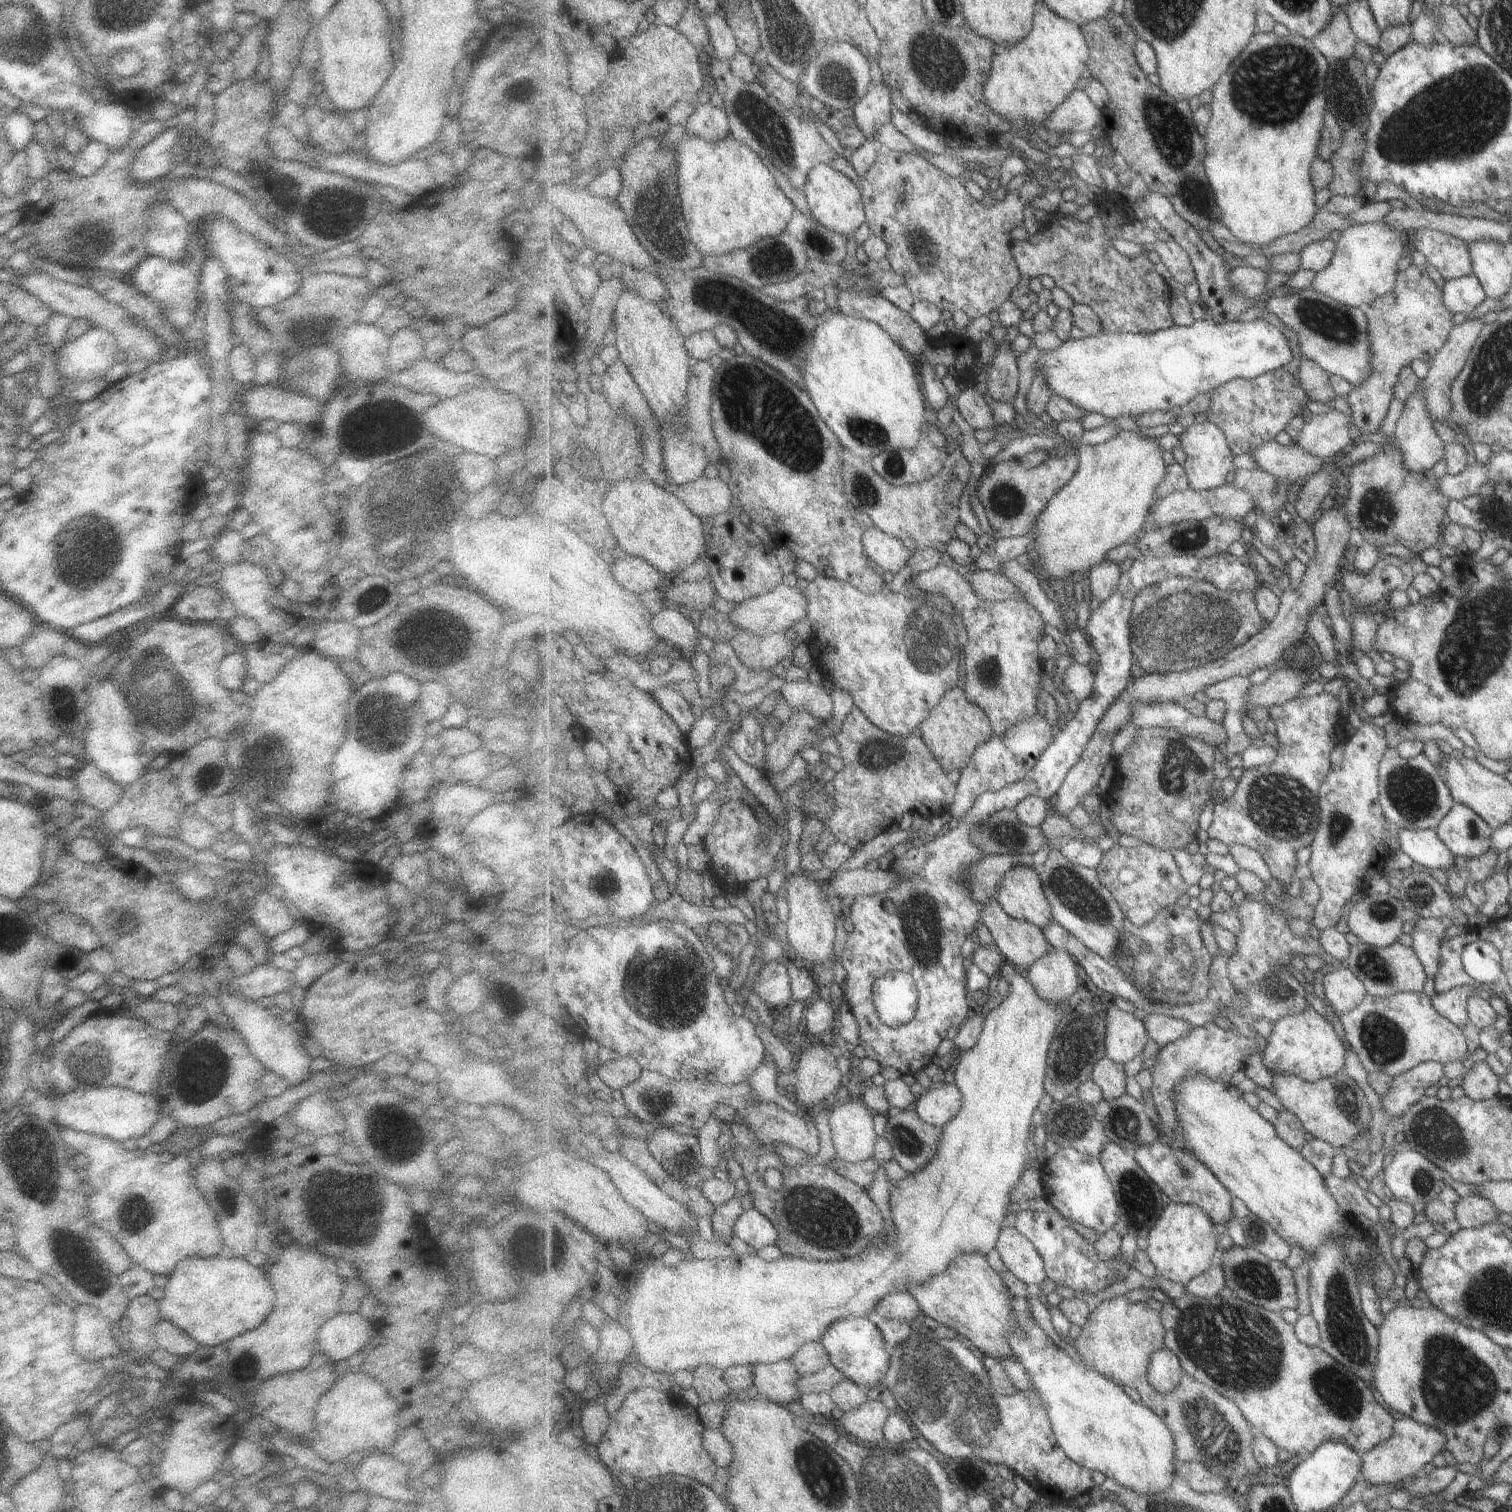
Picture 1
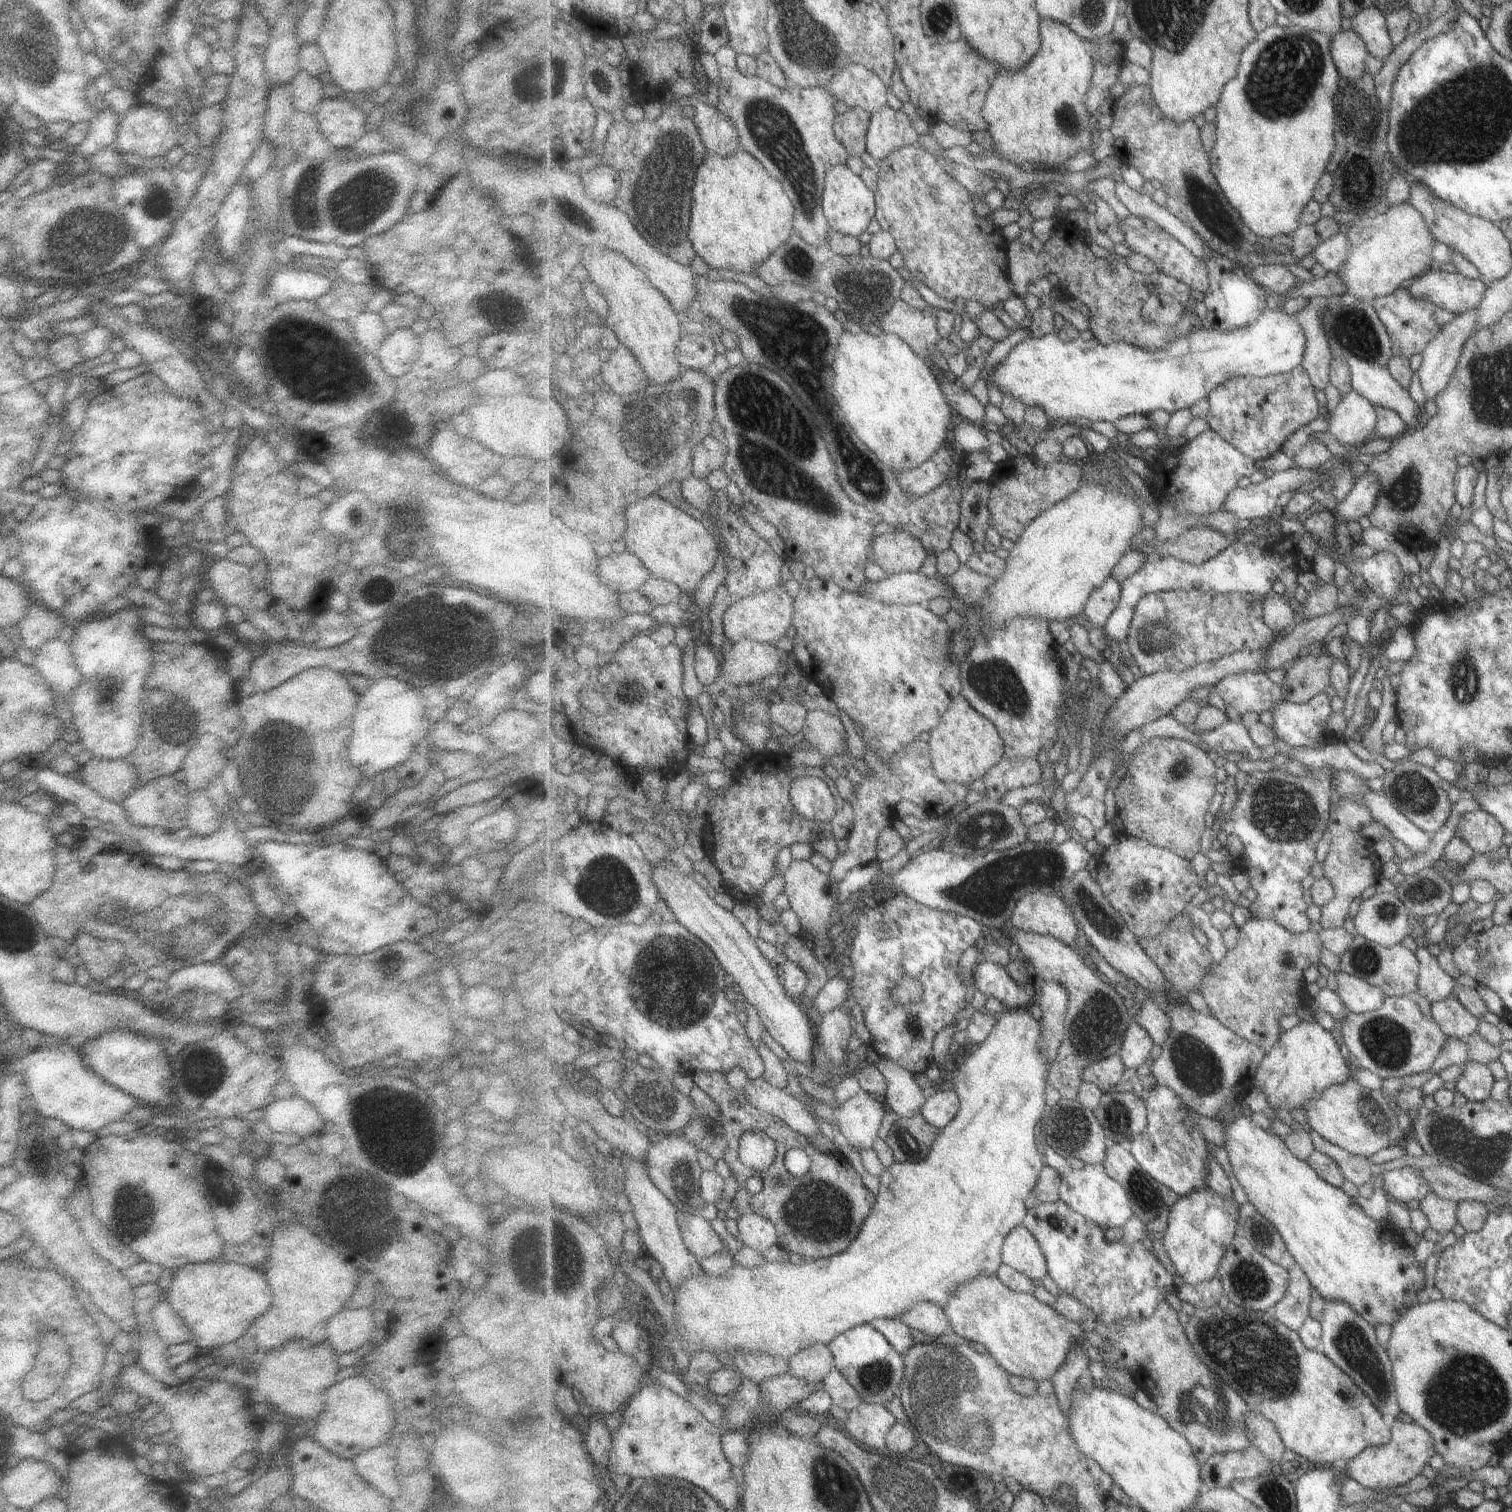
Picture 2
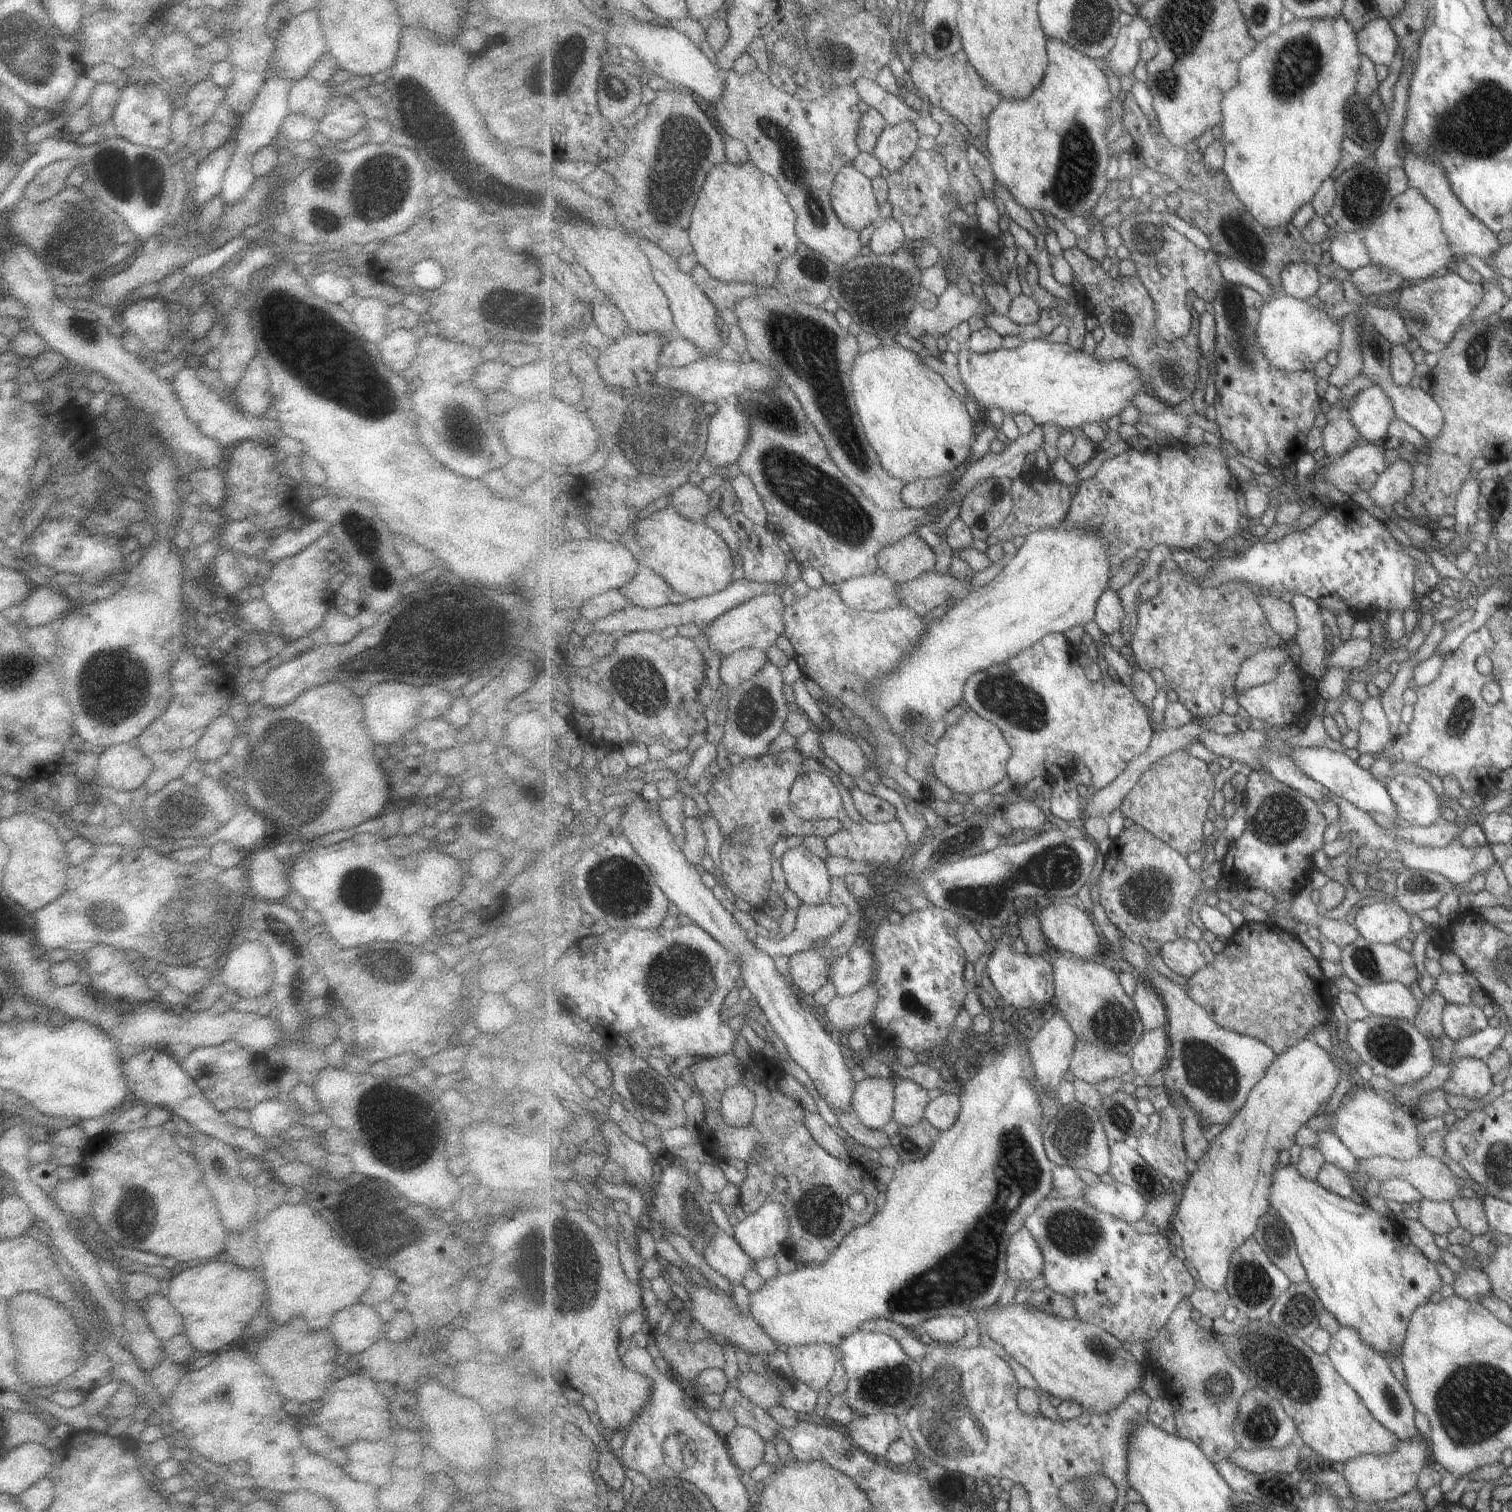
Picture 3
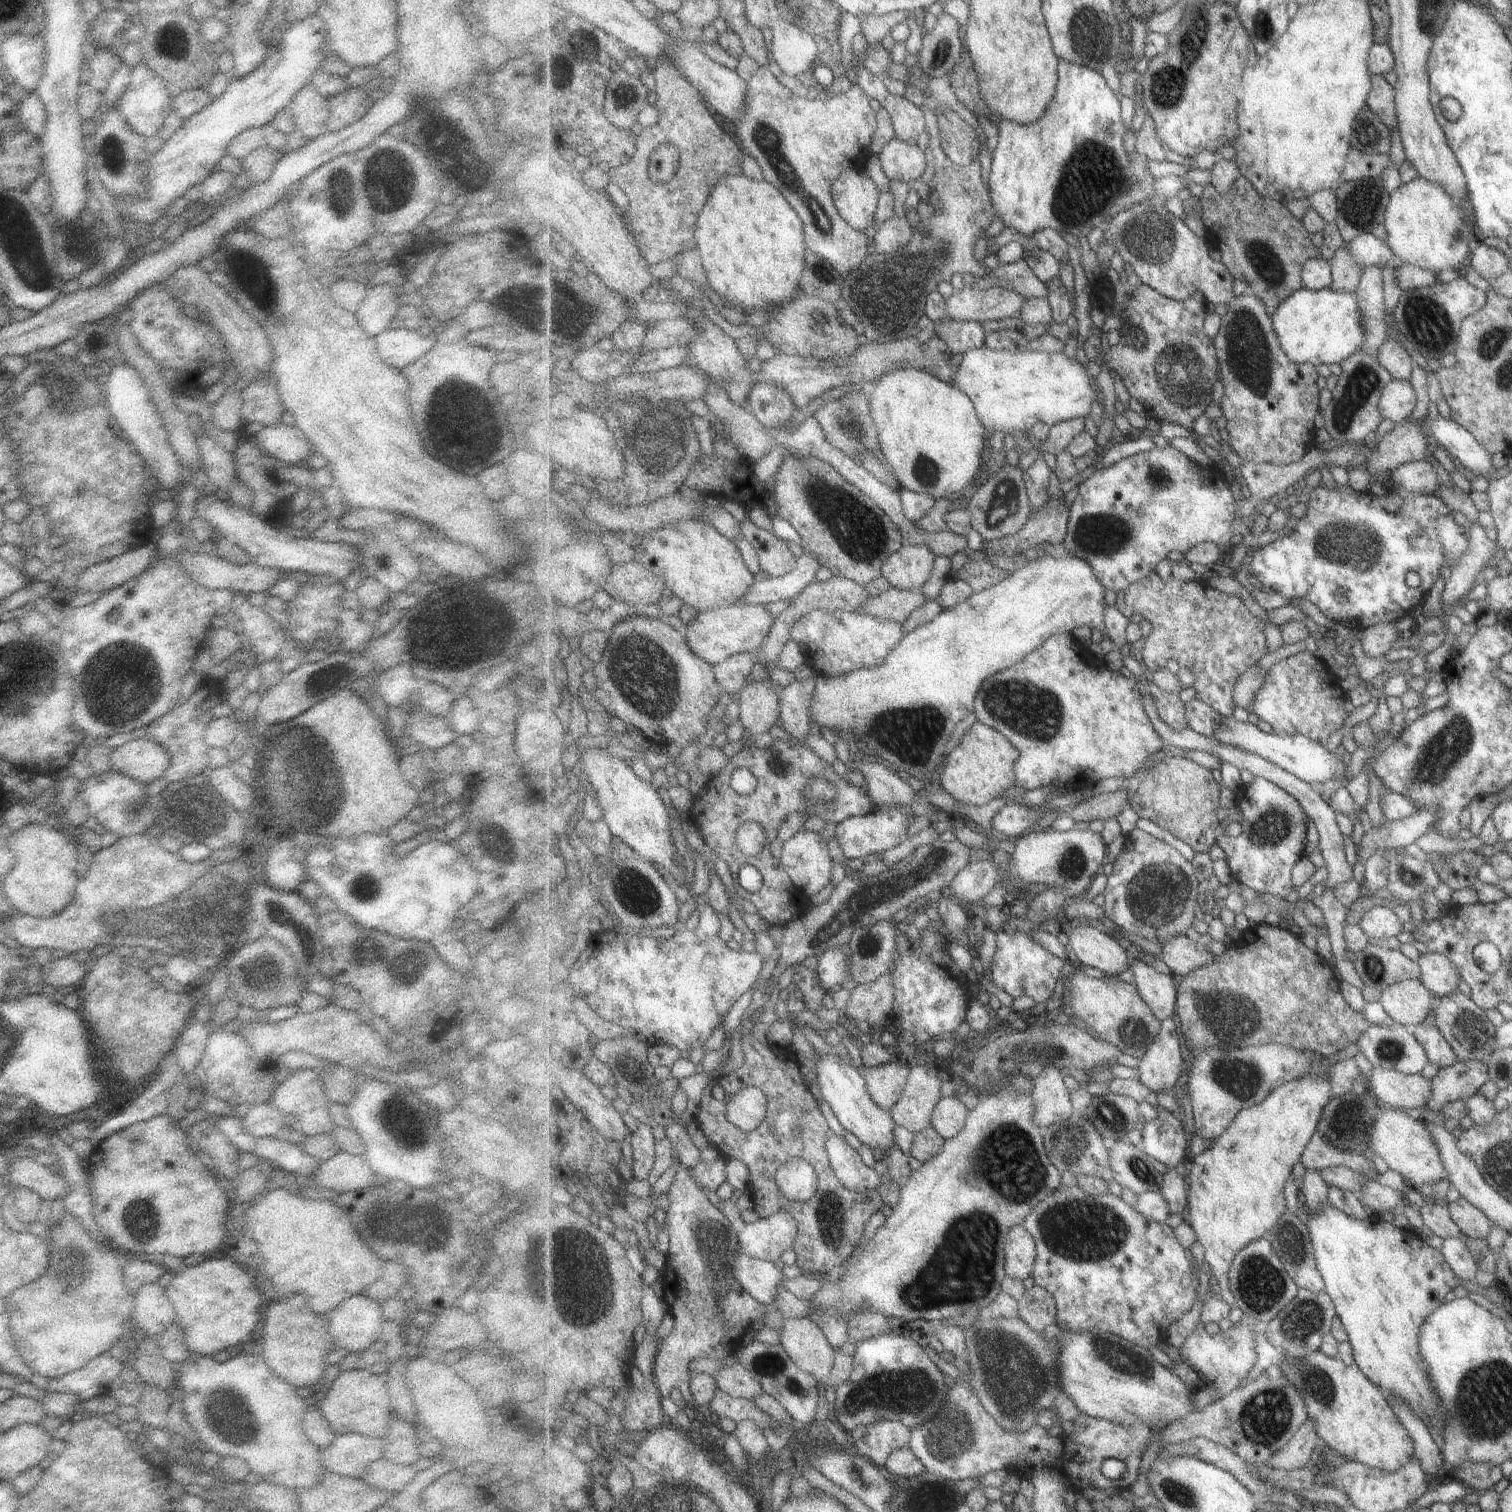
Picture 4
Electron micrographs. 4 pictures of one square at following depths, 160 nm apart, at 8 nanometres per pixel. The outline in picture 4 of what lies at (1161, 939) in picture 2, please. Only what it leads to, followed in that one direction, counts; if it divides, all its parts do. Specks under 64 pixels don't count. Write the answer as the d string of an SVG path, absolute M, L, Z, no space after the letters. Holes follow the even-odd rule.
M1183 934L1163 944L1161 960L1173 973L1185 976L1211 963L1215 957L1207 950L1207 939L1193 941Z

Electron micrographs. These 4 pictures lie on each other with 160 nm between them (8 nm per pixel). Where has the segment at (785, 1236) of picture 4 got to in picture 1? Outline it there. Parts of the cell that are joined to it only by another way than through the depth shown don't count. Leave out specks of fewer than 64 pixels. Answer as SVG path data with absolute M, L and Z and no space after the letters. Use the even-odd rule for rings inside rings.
M752 1206L744 1210L735 1222L734 1236L758 1252L766 1246L775 1245L779 1231L767 1216Z

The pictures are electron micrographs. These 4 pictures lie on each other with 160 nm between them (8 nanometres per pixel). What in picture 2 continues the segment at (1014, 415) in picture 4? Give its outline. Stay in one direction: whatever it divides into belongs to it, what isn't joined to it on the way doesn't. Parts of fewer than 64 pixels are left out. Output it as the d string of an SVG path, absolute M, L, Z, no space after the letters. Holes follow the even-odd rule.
M1267 308L1256 321L1234 331L1223 332L1212 326L1208 330L1193 328L1186 335L1178 336L1162 349L1144 349L1125 341L1103 344L1096 338L1064 341L1055 331L1042 337L1030 336L1015 345L994 367L987 384L993 382L1003 395L1023 401L1027 408L1042 408L1052 422L1057 418L1071 421L1084 417L1093 422L1108 420L1115 424L1126 416L1148 415L1159 408L1170 414L1186 409L1235 375L1264 377L1291 372L1301 367L1308 348L1308 336L1297 313L1287 314L1283 309Z

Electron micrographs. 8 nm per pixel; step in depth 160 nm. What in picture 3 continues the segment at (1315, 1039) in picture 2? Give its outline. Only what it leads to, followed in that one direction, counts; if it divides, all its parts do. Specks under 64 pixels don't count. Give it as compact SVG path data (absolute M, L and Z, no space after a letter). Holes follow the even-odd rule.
M1312 1038L1300 1040L1286 1051L1278 1053L1275 1062L1248 1096L1246 1105L1198 1159L1198 1169L1191 1174L1183 1188L1172 1225L1181 1236L1185 1262L1197 1273L1201 1286L1215 1292L1227 1286L1232 1254L1254 1236L1260 1220L1272 1206L1271 1194L1274 1174L1279 1165L1279 1150L1288 1151L1297 1144L1296 1136L1313 1116L1317 1116L1323 1102L1329 1100L1341 1076L1331 1051L1324 1050Z

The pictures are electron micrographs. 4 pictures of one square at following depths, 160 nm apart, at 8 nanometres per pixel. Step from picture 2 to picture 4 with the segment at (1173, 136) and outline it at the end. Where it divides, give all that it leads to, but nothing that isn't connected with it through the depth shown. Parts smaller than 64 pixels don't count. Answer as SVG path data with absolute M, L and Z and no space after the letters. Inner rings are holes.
M1241 176L1226 195L1220 193L1213 184L1207 184L1200 199L1203 203L1203 225L1220 243L1223 261L1231 269L1235 279L1246 280L1247 293L1259 297L1266 304L1265 308L1270 315L1286 298L1304 288L1304 264L1309 259L1321 257L1322 249L1313 245L1310 232L1305 228L1302 219L1293 216L1287 203L1277 198L1262 197L1245 176Z

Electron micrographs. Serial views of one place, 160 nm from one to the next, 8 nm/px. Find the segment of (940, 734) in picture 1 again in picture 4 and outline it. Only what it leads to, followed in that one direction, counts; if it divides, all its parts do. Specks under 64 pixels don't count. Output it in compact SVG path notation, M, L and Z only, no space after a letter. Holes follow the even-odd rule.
M976 721L966 733L961 733L959 744L948 754L940 768L941 787L958 802L977 805L981 809L1001 796L1011 799L1016 790L1014 764L1020 750L993 727Z

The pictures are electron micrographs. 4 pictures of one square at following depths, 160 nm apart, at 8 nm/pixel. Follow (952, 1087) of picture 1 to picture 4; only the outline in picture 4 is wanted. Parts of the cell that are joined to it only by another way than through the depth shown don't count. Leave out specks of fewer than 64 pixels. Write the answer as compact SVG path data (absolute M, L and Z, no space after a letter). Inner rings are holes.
M957 1095L943 1097L933 1111L931 1126L948 1141L965 1128L969 1111Z

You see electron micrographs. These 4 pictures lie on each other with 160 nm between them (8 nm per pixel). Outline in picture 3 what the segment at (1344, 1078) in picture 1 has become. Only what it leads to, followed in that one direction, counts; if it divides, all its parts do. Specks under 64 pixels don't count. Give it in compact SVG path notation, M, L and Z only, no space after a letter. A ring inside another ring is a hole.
M1353 1086L1351 1089L1351 1099L1343 1106L1339 1105L1339 1109L1336 1110L1333 1134L1341 1139L1359 1161L1383 1155L1406 1161L1425 1154L1423 1143L1419 1142L1417 1124L1420 1118L1417 1115L1399 1106L1389 1095L1370 1086Z

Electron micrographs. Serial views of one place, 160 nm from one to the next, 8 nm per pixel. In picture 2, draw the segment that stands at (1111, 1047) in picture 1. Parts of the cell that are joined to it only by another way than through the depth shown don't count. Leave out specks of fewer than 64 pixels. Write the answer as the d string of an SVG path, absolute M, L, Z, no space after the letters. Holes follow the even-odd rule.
M1135 1022L1127 1027L1122 1049L1118 1052L1127 1068L1141 1068L1143 1064L1151 1064L1151 1050L1156 1042L1153 1037L1139 1023Z

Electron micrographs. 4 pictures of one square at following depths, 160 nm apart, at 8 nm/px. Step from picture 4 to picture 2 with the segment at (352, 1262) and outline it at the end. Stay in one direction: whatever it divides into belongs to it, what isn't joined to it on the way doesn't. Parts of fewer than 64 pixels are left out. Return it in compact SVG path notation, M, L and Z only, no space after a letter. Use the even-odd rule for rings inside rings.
M293 1219L279 1222L273 1231L265 1266L265 1278L273 1304L263 1316L253 1321L247 1332L254 1336L256 1344L256 1353L250 1358L255 1366L262 1363L271 1348L283 1344L287 1338L303 1338L313 1344L323 1342L327 1321L345 1308L359 1282L353 1266L345 1258L325 1246L313 1230Z

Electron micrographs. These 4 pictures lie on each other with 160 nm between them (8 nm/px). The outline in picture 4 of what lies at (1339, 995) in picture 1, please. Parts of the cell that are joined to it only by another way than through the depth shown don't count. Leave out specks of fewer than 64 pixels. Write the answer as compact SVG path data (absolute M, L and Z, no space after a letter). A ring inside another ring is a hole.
M1421 979L1404 980L1381 992L1379 1001L1397 1023L1420 1025L1429 1014L1437 995Z

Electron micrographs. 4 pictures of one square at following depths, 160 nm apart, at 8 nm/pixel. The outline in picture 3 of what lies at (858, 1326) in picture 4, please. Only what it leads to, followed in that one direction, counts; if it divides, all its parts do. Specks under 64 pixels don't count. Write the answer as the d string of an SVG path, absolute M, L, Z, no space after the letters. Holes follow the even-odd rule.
M875 1317L866 1320L861 1326L861 1331L877 1331L878 1333L887 1334L901 1343L903 1350L921 1362L933 1348L920 1342L912 1328L904 1327L895 1321Z

